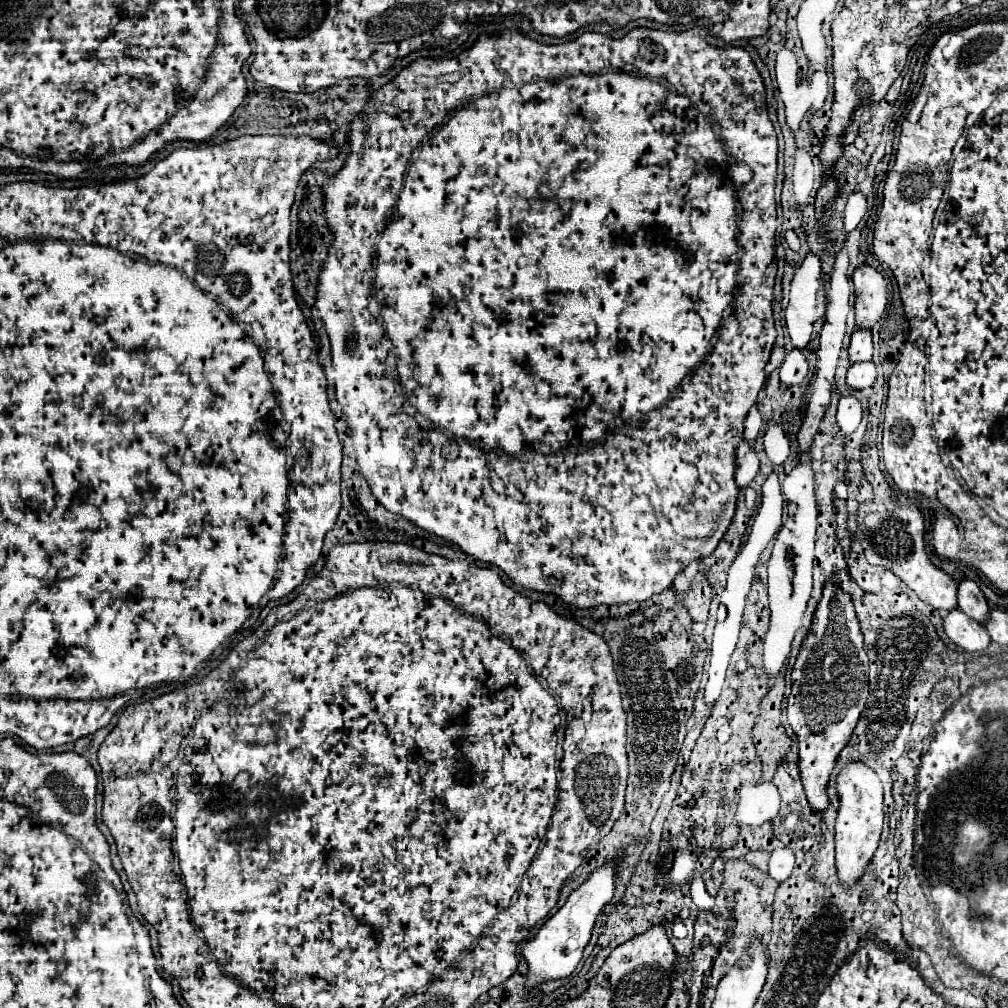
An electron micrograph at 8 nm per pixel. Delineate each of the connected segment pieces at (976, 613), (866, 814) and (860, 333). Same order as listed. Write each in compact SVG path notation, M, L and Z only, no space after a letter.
M962 580L958 586L958 608L978 624L986 624L986 618L990 618L988 602L978 584L972 580Z
M850 760L836 776L836 790L838 790L838 816L836 816L836 866L838 866L838 878L844 884L854 884L870 858L874 856L880 832L882 832L882 820L884 820L884 792L880 778L862 762L862 760Z
M856 328L850 342L850 362L864 362L872 358L872 332Z

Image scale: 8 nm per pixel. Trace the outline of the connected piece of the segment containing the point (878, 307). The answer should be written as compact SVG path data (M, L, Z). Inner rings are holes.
M862 264L852 274L856 292L856 326L872 328L886 310L888 284L884 276L868 264Z

